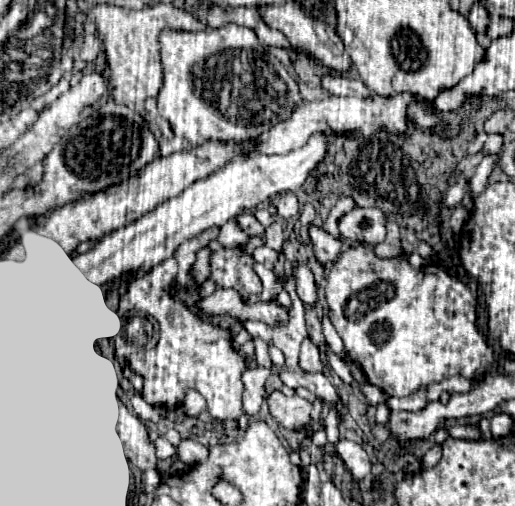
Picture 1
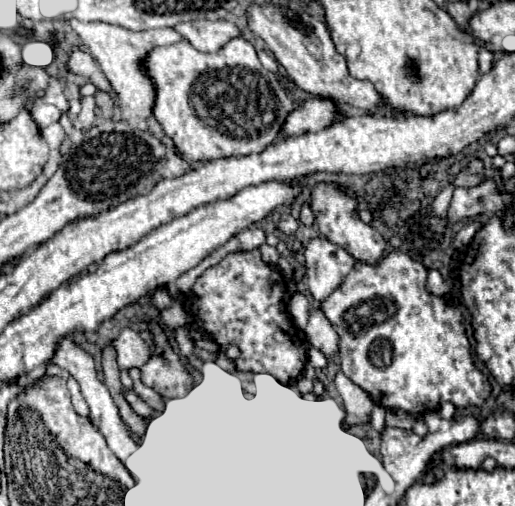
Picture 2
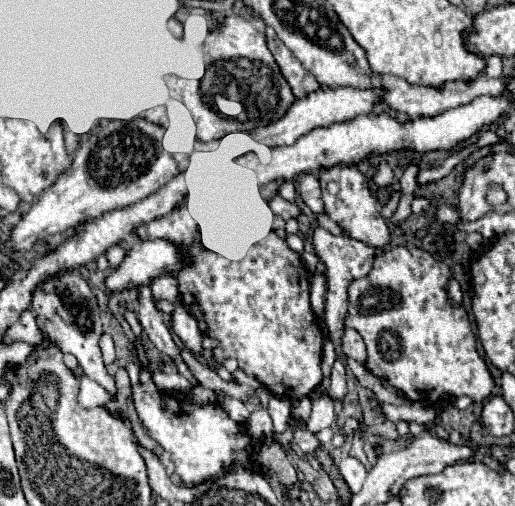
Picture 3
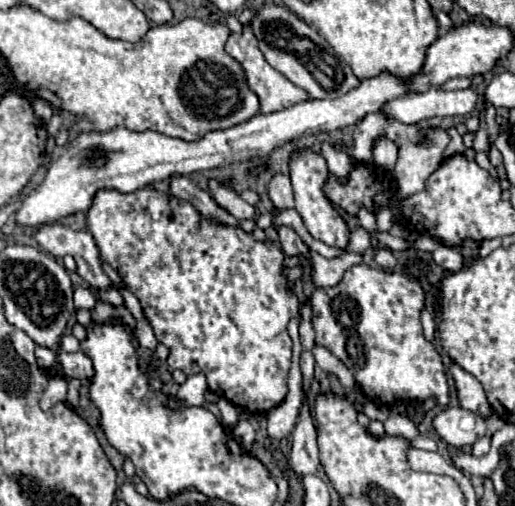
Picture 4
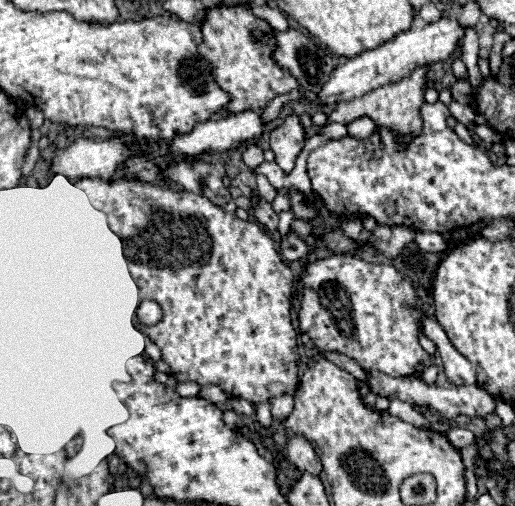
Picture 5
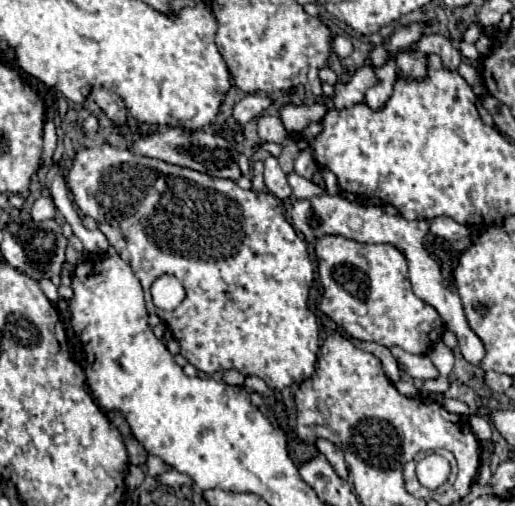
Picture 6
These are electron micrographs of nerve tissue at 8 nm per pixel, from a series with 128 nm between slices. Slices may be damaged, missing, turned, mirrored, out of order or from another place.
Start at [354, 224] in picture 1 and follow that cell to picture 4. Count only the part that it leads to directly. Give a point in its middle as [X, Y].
[308, 170]

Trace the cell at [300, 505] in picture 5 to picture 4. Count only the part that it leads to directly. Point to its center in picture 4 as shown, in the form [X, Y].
[317, 497]

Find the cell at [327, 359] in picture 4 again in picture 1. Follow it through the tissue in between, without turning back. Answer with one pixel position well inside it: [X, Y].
[308, 291]

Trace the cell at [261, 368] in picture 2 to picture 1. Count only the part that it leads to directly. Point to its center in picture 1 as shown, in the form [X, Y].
[230, 267]

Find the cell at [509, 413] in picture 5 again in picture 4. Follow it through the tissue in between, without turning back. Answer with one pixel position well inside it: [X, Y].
[497, 477]

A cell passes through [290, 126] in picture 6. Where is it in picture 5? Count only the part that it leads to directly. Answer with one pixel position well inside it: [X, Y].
[398, 106]

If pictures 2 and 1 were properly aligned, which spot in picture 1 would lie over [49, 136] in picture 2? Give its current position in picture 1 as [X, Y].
[43, 114]

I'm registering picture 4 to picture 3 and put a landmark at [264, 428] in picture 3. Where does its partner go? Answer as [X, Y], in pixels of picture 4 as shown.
[230, 436]

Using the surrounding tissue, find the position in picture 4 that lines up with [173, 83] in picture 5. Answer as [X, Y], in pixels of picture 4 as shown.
[190, 89]

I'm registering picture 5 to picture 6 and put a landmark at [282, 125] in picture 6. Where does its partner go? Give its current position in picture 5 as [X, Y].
[261, 144]

